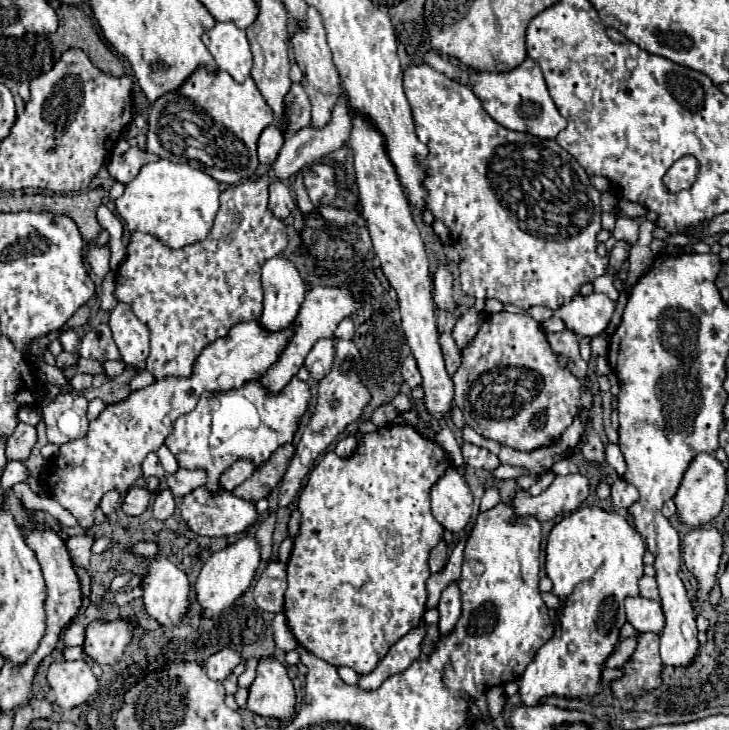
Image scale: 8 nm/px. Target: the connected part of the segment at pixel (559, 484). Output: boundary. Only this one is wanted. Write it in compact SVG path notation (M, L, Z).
M582 474L556 476L546 492L540 496L530 496L520 490L510 502L518 516L536 516L540 522L552 520L558 514L574 512L590 494L590 482Z

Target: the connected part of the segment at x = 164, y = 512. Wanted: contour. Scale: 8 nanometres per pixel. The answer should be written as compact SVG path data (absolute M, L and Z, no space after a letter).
M164 488L154 500L154 518L166 520L172 514L174 514L174 494L170 492L170 488Z

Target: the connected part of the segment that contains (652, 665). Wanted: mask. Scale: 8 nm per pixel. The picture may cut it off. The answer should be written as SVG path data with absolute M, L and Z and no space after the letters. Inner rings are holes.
M630 622L620 628L620 636L636 636L636 650L620 668L622 678L610 682L612 696L624 700L628 696L644 696L662 684L662 660L658 654L660 636L656 632L638 632Z

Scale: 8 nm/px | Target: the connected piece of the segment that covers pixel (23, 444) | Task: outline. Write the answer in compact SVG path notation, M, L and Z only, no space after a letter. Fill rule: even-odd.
M20 422L14 434L8 438L6 444L6 458L8 460L26 460L36 444L36 428L30 424Z

